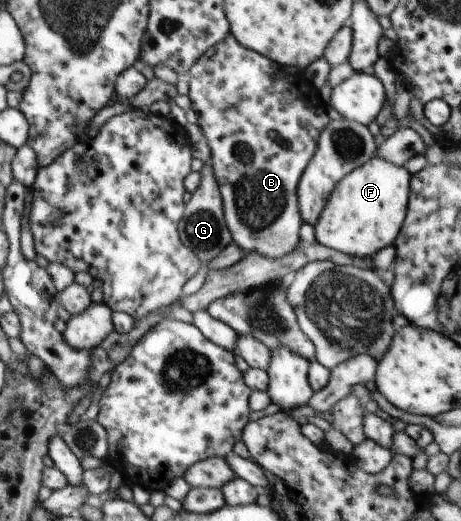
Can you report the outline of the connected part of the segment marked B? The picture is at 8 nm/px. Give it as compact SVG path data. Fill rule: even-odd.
M231 32L220 43L214 44L209 51L205 51L188 71L189 76L192 76L190 82L188 82L188 96L192 102L191 108L196 112L198 124L202 128L204 136L207 138L207 144L210 146L212 169L218 180L222 196L222 209L224 210L226 225L232 234L233 242L241 247L243 257L249 253L256 252L272 259L278 259L279 257L293 252L300 244L299 228L304 222L300 215L297 187L305 167L315 154L321 131L330 123L331 119L327 115L329 105L321 99L319 89L304 76L291 76L286 70L286 67L281 66L278 62L272 61L270 58L259 54L257 51L245 48L242 44L239 44L239 41Z

